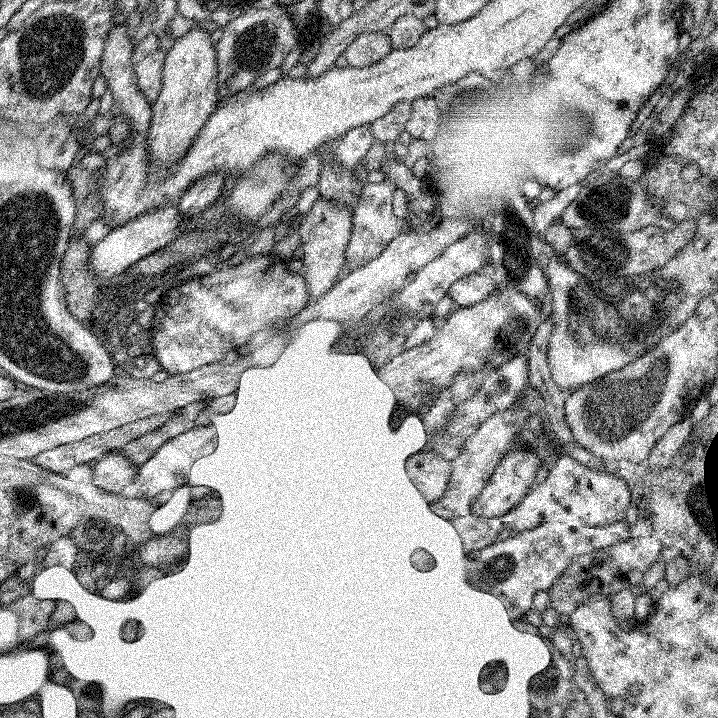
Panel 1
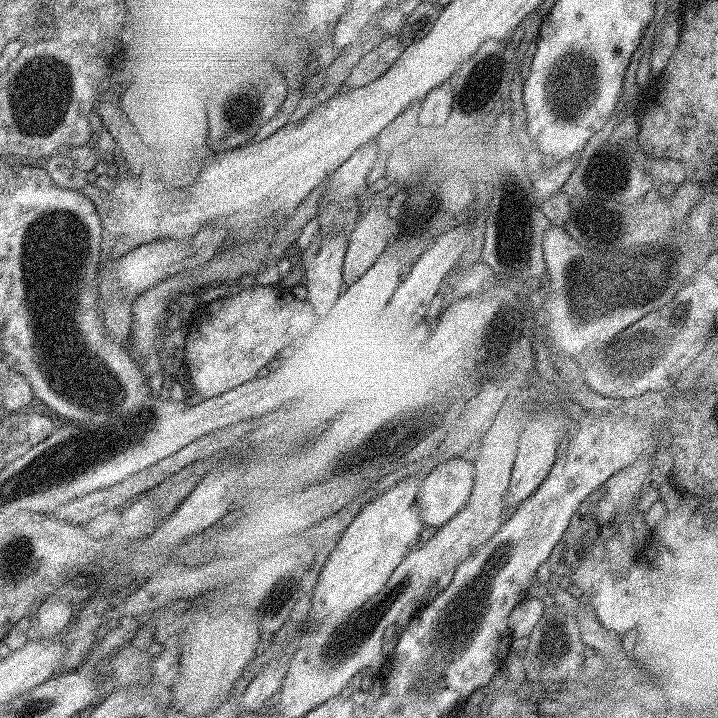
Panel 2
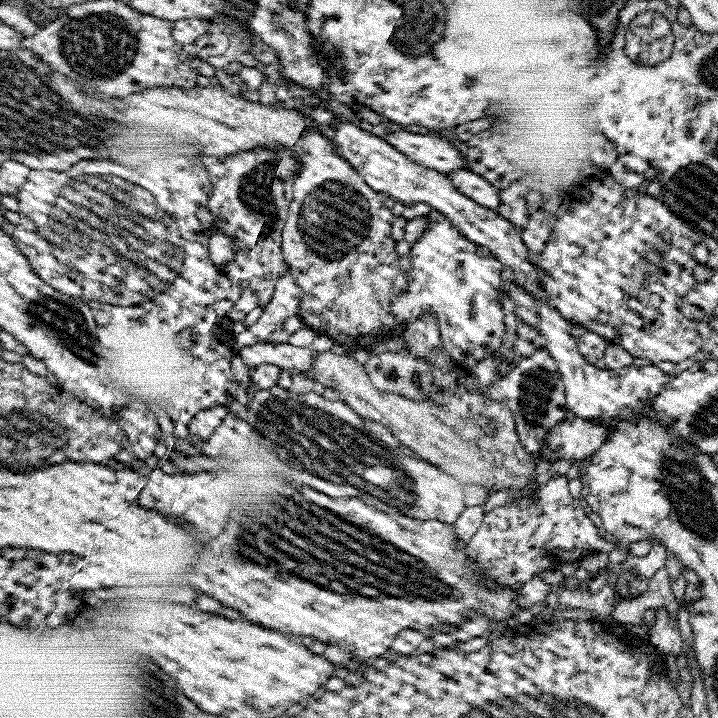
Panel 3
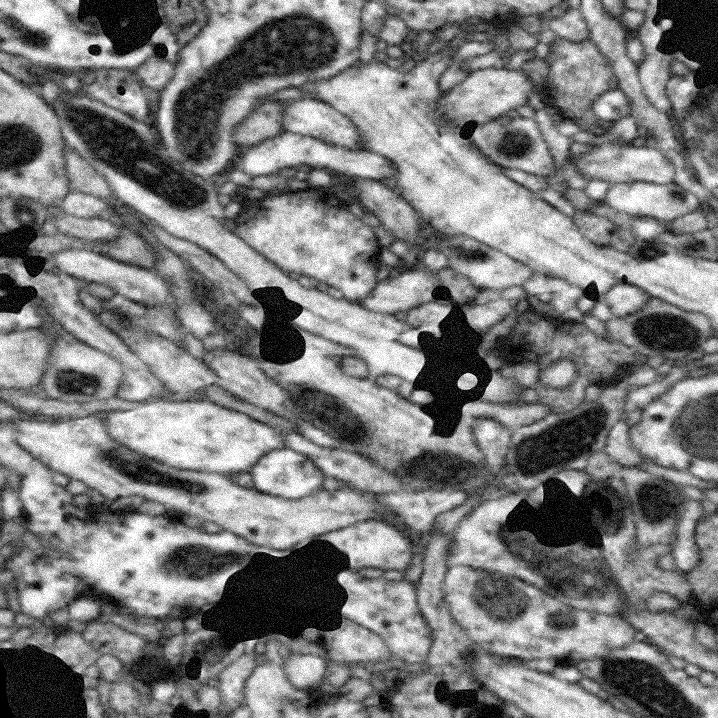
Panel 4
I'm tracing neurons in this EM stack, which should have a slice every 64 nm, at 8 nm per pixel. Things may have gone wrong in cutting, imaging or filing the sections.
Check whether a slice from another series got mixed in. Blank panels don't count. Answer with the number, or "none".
3

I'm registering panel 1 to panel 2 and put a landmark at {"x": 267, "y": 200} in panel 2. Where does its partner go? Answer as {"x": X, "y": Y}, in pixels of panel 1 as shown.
{"x": 267, "y": 153}

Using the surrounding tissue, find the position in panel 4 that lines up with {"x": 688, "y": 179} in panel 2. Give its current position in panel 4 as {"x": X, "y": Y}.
{"x": 691, "y": 577}

